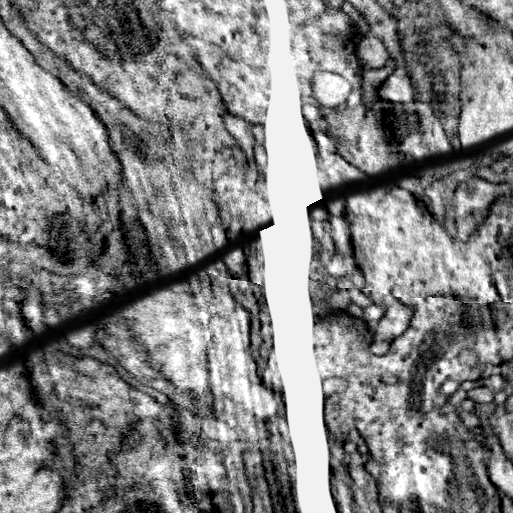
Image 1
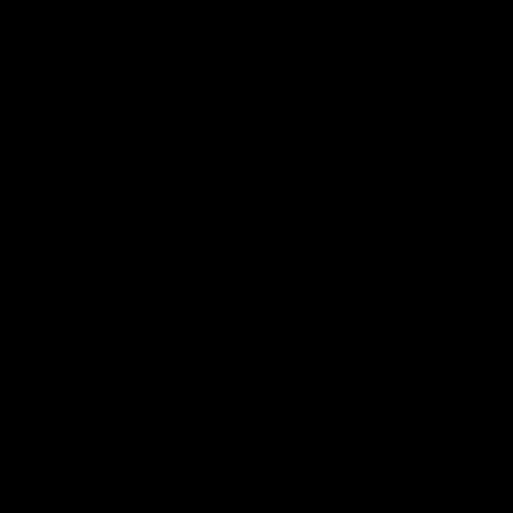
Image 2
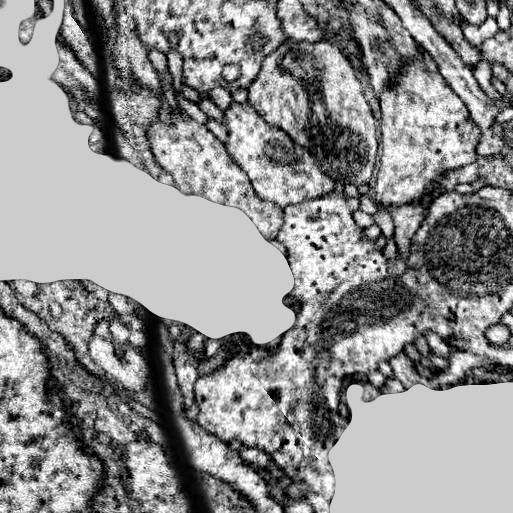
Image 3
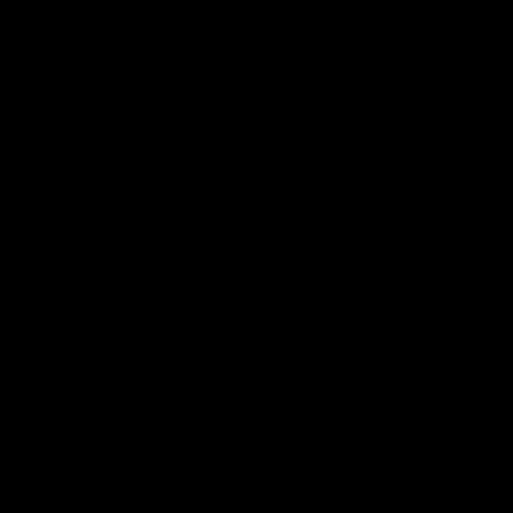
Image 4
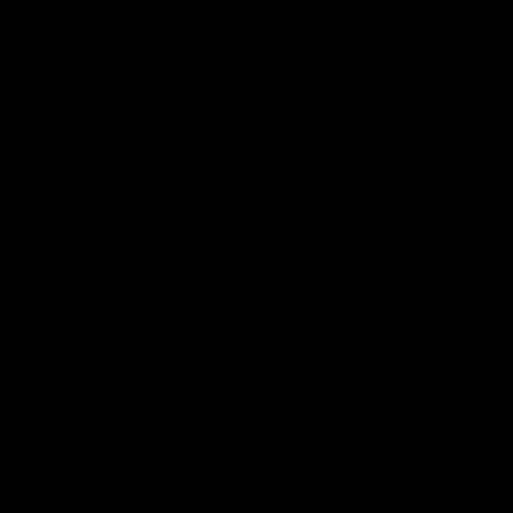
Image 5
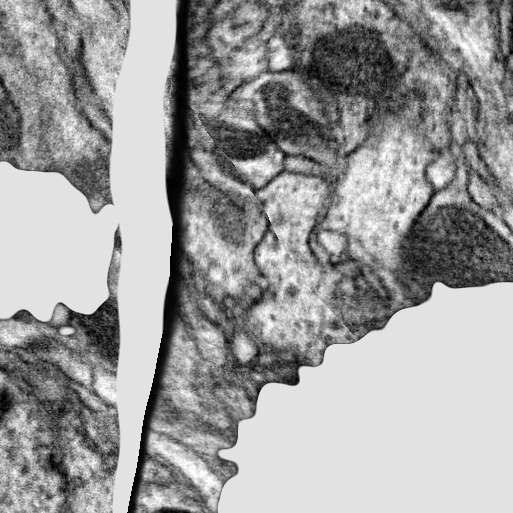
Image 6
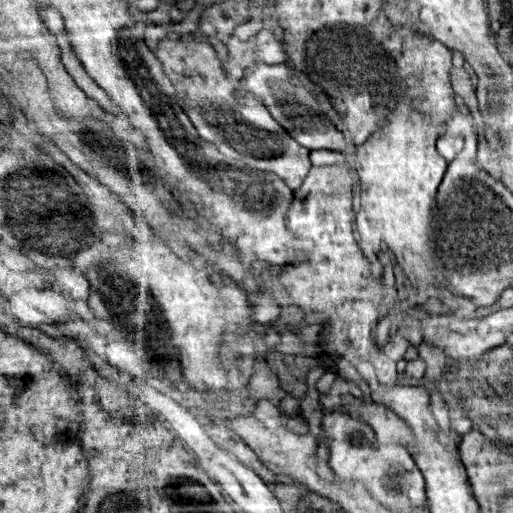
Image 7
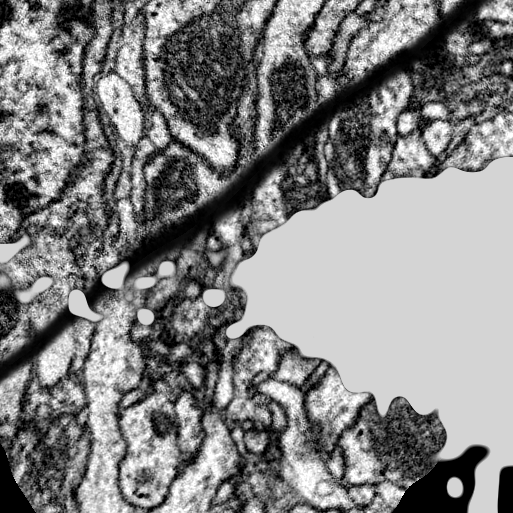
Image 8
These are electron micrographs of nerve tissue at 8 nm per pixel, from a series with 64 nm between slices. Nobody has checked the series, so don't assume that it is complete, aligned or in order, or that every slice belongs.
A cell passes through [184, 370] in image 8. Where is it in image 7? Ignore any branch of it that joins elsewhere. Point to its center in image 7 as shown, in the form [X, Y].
[345, 385]

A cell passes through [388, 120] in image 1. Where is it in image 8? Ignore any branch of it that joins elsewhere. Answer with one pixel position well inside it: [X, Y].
[411, 160]

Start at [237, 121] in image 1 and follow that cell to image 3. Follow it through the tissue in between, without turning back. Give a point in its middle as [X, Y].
[175, 63]

